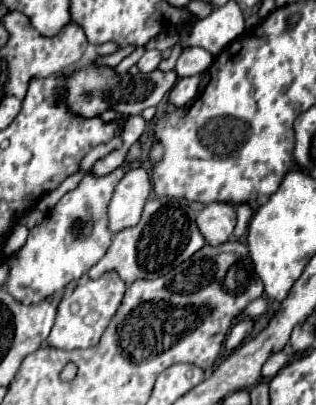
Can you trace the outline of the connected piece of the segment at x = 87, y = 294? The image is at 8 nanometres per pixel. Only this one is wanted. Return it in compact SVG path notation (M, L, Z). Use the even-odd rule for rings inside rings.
M114 270L106 272L100 280L86 280L78 284L74 292L70 296L64 296L58 304L56 322L48 336L48 346L60 348L60 350L76 350L76 348L94 346L100 340L102 332L106 330L110 318L116 314L124 292L126 292L126 284L120 280L120 276Z

